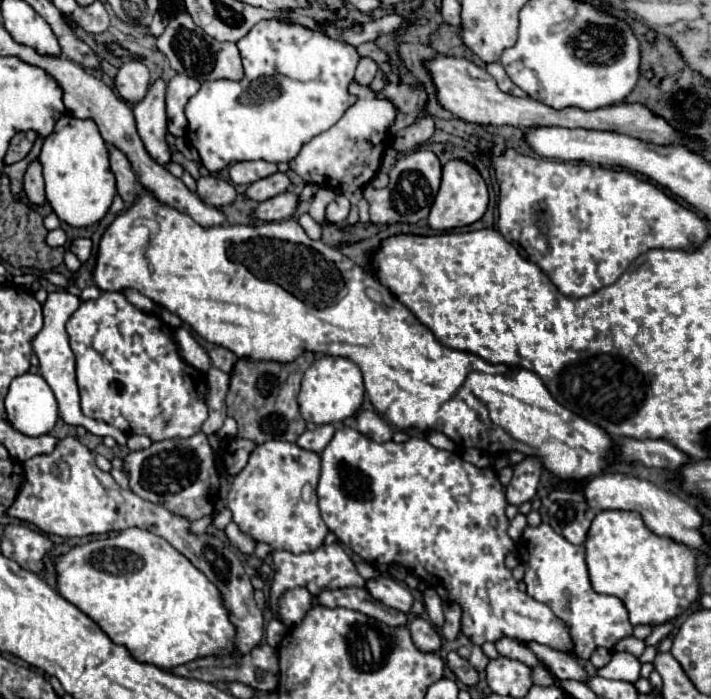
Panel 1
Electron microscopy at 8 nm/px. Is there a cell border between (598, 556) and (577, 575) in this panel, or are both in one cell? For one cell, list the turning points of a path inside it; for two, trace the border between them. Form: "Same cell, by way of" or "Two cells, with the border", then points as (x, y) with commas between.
Two cells, with the border (584, 545), (586, 548), (586, 563), (593, 590), (597, 594), (619, 598), (625, 605), (629, 620), (634, 627)

